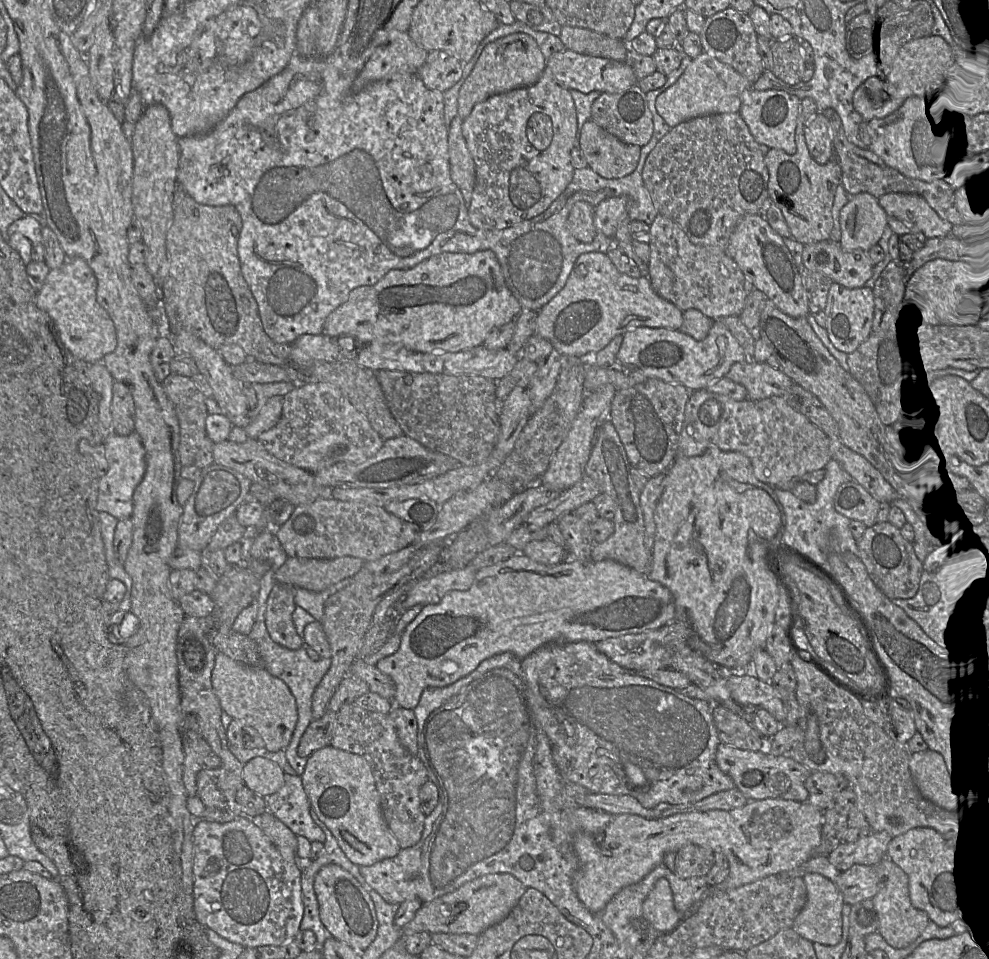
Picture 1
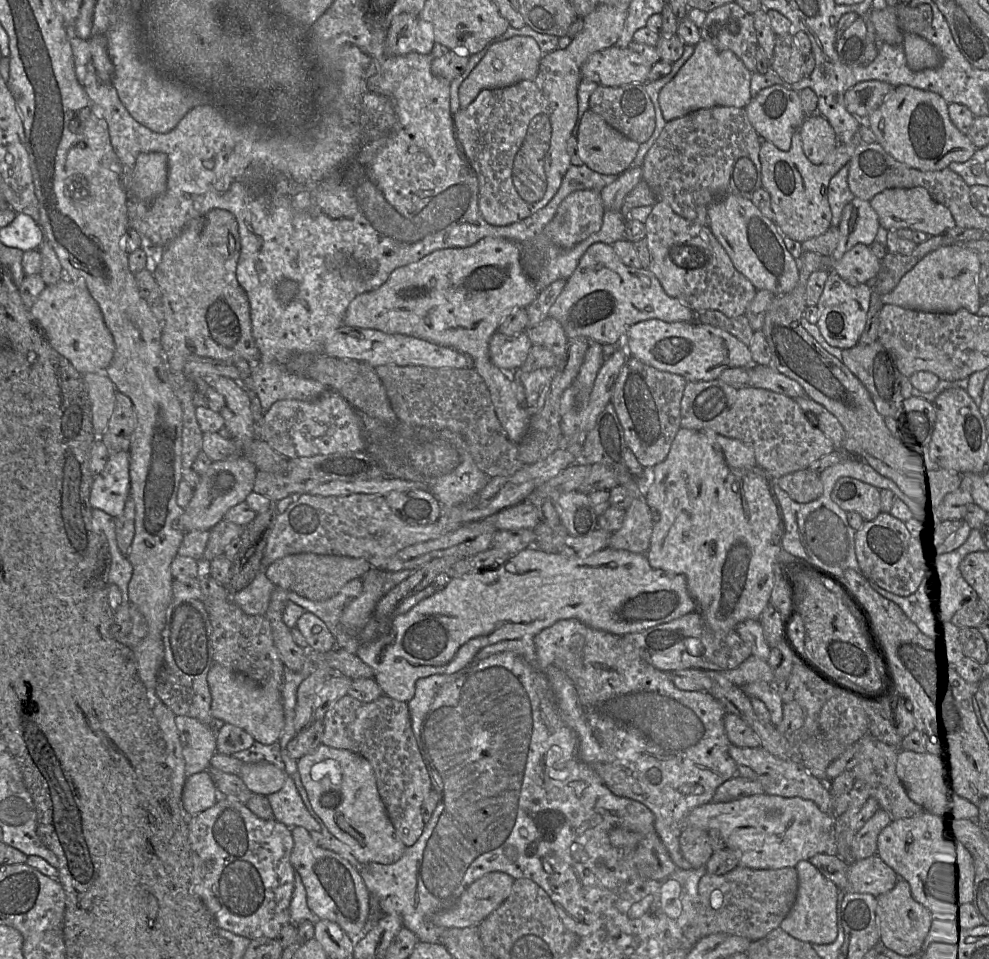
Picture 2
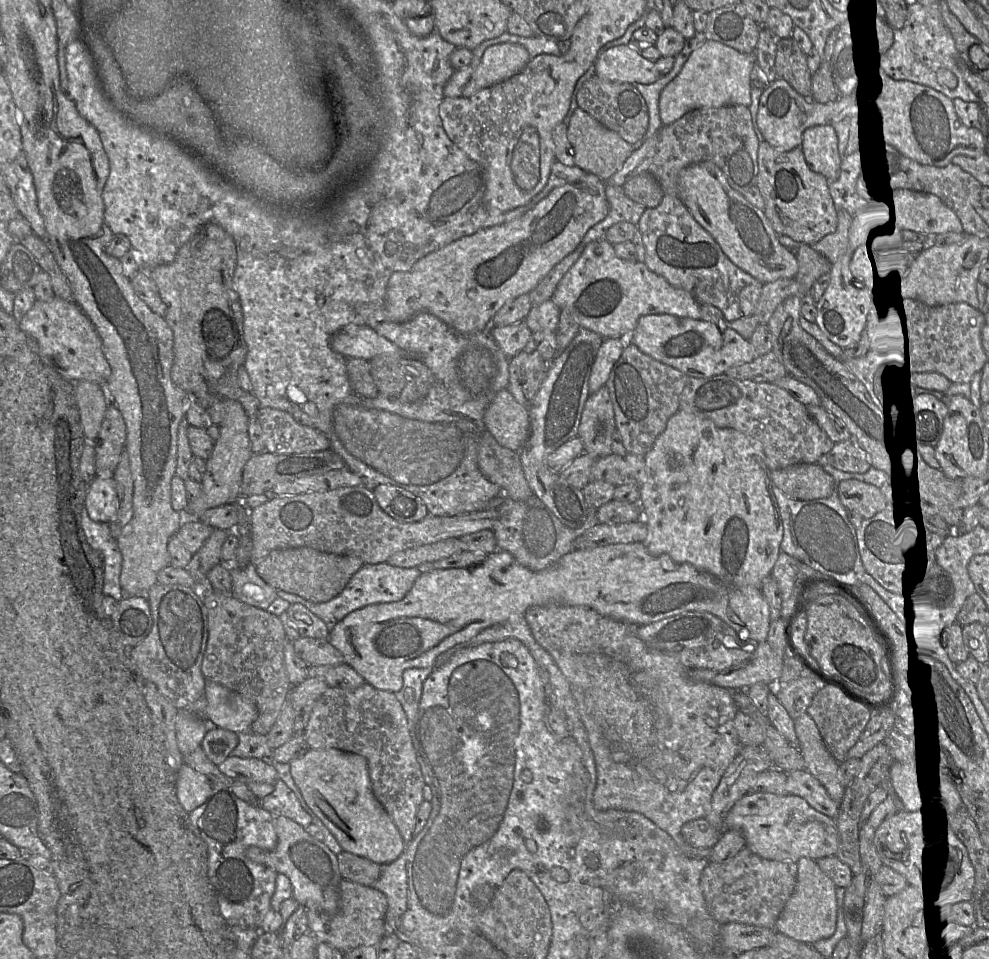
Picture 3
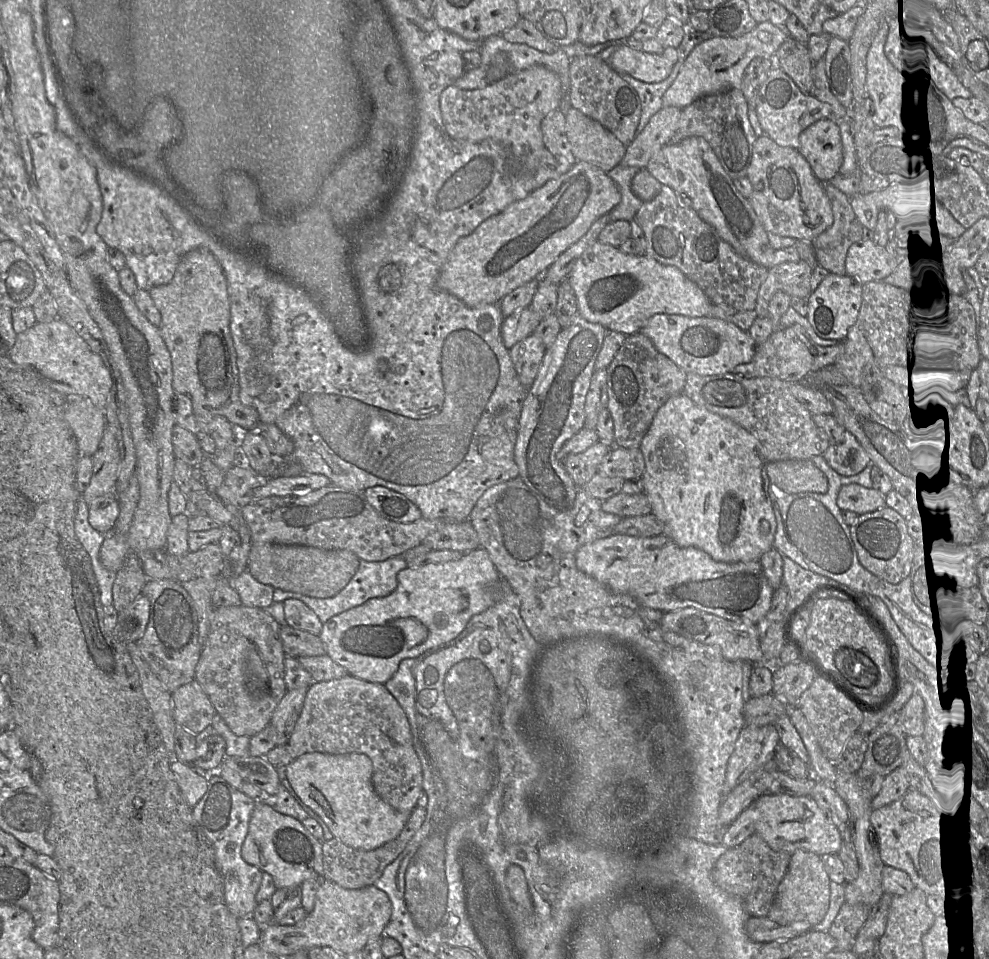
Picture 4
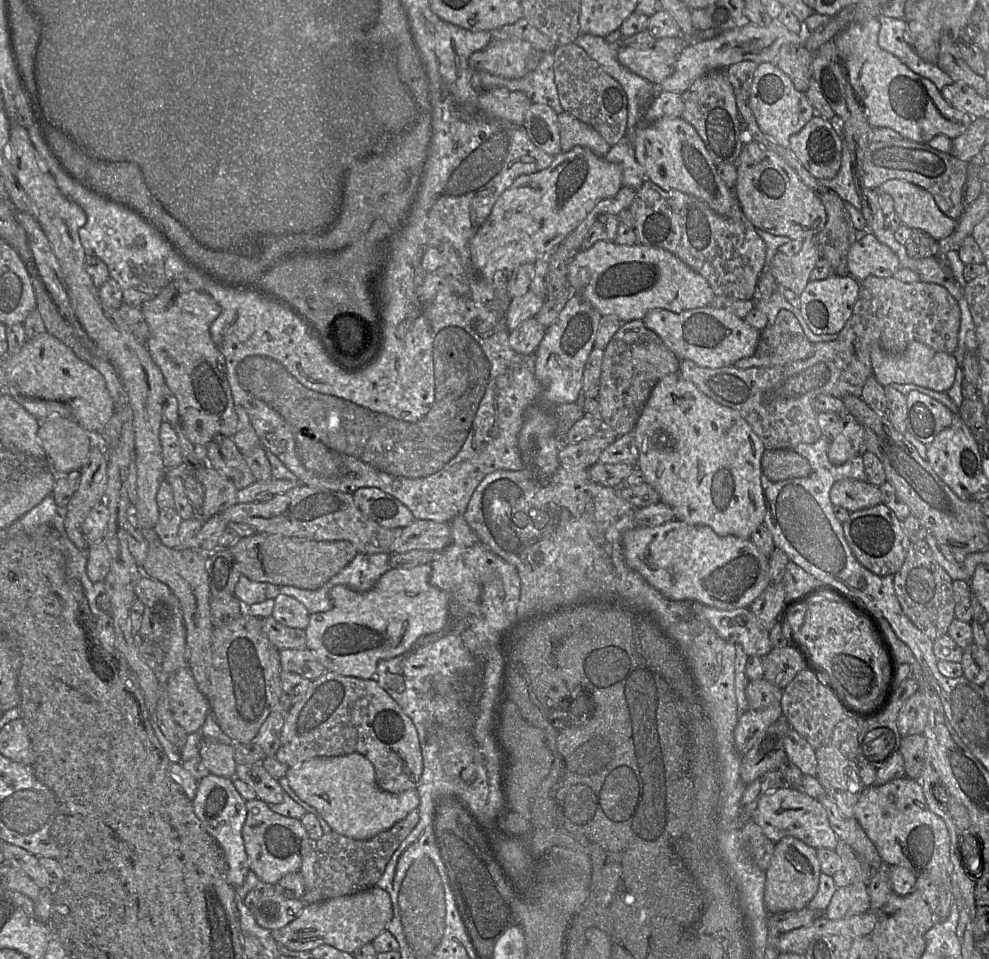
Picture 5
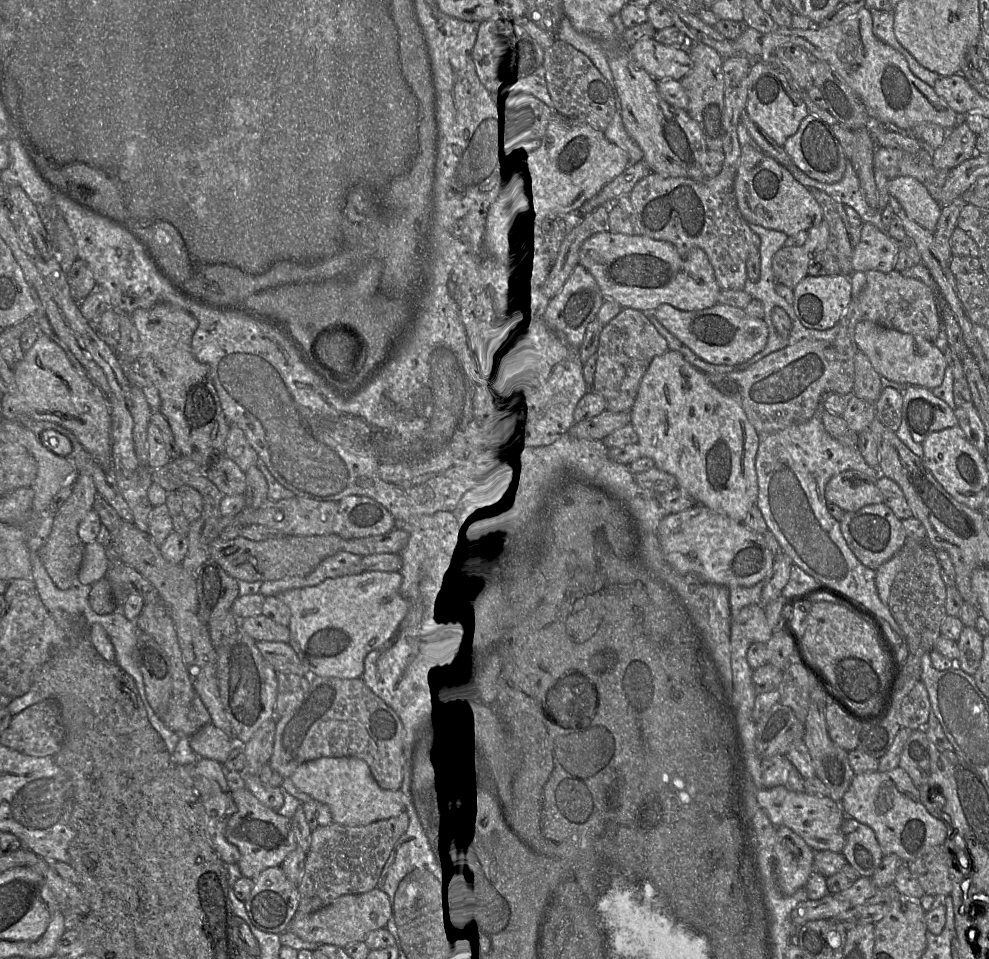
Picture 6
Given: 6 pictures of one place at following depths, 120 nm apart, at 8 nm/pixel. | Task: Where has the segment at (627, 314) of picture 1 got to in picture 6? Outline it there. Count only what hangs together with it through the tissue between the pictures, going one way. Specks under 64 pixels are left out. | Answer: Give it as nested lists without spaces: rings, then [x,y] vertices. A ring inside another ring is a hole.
[[[609,231],[594,234],[579,250],[579,265],[594,277],[605,300],[641,312],[654,312],[662,304],[681,311],[703,310],[717,304],[721,290],[702,249],[681,255],[672,244],[646,236]]]

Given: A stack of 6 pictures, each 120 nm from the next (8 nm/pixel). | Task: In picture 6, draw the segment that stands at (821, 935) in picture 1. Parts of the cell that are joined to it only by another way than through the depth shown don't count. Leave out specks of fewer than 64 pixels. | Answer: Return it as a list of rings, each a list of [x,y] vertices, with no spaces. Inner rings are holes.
[[[781,826],[777,827],[773,853],[779,890],[790,896],[805,887],[815,869],[815,851],[790,828]]]

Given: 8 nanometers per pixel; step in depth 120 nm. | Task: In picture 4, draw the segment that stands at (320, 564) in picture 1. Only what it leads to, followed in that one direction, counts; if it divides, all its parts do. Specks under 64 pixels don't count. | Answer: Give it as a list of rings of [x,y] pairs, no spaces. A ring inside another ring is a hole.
[[[278,543],[252,544],[246,569],[260,583],[274,589],[295,592],[314,598],[329,598],[338,594],[351,580],[360,558],[350,550],[325,550],[303,545]]]

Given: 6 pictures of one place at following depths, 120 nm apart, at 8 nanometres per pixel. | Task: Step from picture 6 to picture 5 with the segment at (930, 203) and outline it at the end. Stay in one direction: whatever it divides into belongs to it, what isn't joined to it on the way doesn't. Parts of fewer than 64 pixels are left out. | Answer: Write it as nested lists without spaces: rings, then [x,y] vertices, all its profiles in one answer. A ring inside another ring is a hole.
[[[890,180],[876,190],[892,197],[901,224],[922,230],[938,242],[954,232],[957,221],[941,212],[932,195],[923,188],[903,180]]]

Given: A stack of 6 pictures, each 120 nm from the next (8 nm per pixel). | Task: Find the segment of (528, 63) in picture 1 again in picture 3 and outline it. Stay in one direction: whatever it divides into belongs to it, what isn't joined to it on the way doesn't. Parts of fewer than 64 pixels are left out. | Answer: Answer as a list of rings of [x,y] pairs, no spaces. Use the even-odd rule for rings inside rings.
[[[502,43],[489,47],[465,85],[462,96],[470,97],[484,88],[511,78],[522,71],[530,60],[527,49],[520,44]]]

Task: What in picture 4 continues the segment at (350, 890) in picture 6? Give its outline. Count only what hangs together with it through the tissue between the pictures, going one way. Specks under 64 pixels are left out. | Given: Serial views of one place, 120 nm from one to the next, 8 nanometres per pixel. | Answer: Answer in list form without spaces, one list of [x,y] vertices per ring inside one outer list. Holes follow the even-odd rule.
[[[415,806],[401,833],[393,840],[373,850],[350,847],[333,837],[322,842],[323,874],[322,881],[331,881],[343,888],[360,889],[373,885],[380,878],[384,869],[404,850],[410,839],[421,827],[426,816],[426,807]]]

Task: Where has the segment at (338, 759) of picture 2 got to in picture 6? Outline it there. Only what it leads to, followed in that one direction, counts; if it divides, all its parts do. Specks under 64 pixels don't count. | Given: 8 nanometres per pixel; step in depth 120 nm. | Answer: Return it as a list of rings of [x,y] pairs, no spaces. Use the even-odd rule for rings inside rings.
[[[322,757],[304,762],[290,776],[293,784],[315,800],[326,804],[333,822],[346,826],[366,825],[405,811],[400,790],[384,790],[374,780],[367,763],[356,757]]]

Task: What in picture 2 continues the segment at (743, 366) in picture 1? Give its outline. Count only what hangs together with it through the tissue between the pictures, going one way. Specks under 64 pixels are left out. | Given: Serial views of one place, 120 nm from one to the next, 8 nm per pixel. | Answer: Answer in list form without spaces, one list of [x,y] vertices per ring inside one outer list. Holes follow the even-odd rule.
[[[752,364],[747,368],[752,387],[771,390],[793,399],[807,395],[797,381],[780,373],[772,366]]]

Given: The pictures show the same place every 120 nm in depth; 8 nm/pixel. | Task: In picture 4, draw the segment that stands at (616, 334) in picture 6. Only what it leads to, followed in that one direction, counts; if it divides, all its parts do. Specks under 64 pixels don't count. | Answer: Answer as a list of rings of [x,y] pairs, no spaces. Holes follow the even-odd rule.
[[[641,332],[626,336],[606,371],[606,408],[613,420],[614,444],[622,448],[640,448],[658,409],[671,397],[683,393],[687,372],[659,352]]]

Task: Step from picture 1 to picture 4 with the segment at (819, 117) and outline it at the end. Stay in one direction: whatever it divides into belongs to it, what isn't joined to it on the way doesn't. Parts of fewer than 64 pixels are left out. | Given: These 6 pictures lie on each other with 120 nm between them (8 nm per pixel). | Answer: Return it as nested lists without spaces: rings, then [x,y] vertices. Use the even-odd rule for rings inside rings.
[[[823,119],[800,135],[799,153],[821,183],[830,183],[843,164],[843,147],[838,124]]]

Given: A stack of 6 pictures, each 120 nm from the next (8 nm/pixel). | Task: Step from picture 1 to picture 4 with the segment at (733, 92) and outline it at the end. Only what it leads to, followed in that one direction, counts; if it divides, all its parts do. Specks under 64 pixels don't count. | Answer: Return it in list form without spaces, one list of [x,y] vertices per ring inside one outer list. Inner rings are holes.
[[[767,21],[757,24],[751,32],[739,37],[711,37],[700,43],[688,55],[676,79],[664,93],[663,107],[683,109],[706,95],[732,88],[741,90],[744,71],[750,62],[755,58],[774,58],[788,38],[790,37],[784,28]]]

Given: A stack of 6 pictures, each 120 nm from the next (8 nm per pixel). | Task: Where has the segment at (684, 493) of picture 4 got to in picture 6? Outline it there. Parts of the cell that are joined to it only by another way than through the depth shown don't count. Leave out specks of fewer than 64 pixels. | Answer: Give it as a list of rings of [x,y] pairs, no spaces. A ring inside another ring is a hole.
[[[668,350],[663,355],[652,359],[647,371],[642,377],[634,405],[630,410],[630,414],[631,425],[638,436],[638,444],[641,447],[643,457],[649,457],[653,459],[656,468],[674,475],[677,479],[678,487],[688,492],[697,504],[706,506],[709,509],[727,516],[737,522],[743,522],[748,511],[757,503],[759,487],[755,468],[755,460],[759,447],[760,436],[754,426],[748,420],[742,407],[735,400],[719,392],[710,383],[707,378],[707,374],[692,366],[683,358],[679,352]]]

